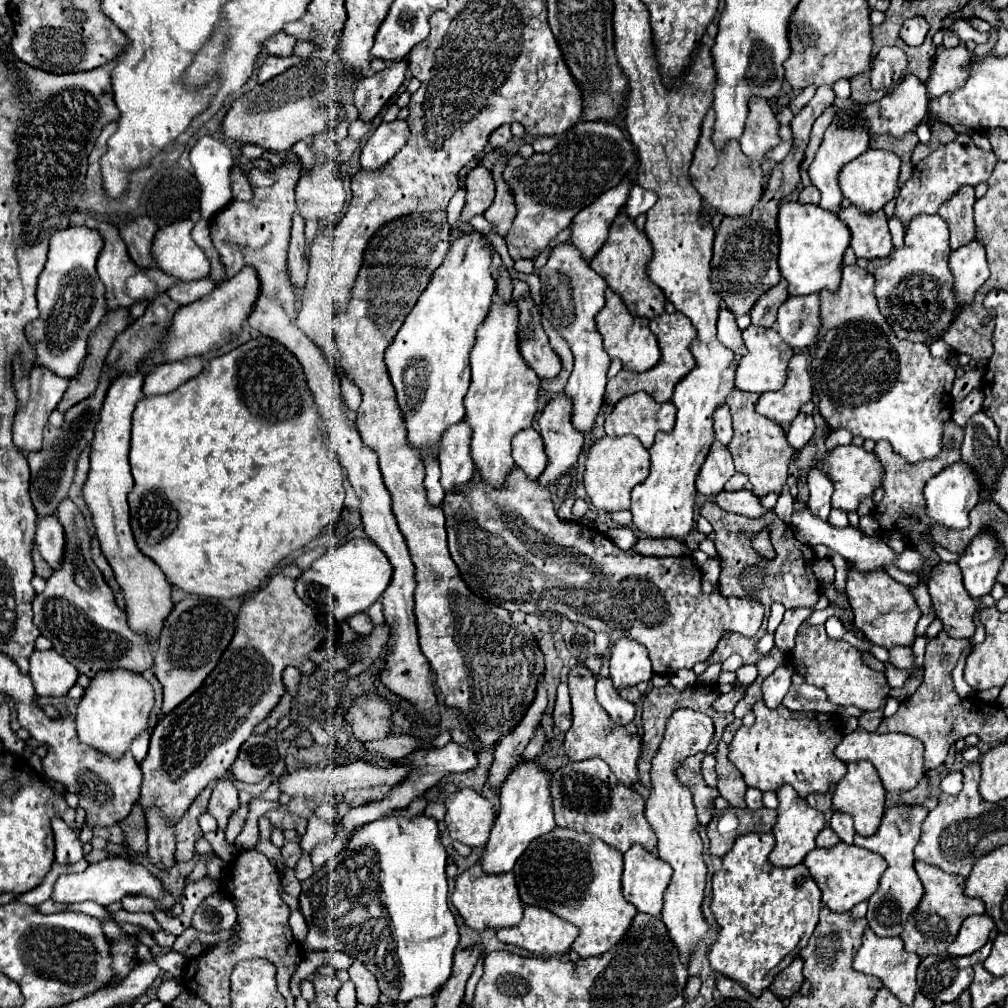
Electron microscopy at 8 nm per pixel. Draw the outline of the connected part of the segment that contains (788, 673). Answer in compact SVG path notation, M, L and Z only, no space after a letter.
M780 662L778 668L764 680L762 694L764 694L764 704L768 708L780 706L782 698L792 686L792 676L794 676L794 666L788 662Z

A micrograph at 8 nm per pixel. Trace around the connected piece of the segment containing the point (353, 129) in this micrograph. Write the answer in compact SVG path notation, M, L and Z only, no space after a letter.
M354 120L354 122L350 124L350 128L348 128L348 136L350 136L352 140L360 142L360 140L368 134L368 130L370 130L370 124L364 124L362 120Z

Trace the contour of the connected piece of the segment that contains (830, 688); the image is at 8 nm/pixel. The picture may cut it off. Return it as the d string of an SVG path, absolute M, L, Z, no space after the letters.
M810 626L796 636L796 646L788 654L788 660L804 660L806 664L806 682L822 688L828 694L828 700L838 706L856 706L860 710L882 710L890 698L892 686L886 680L884 672L872 670L862 664L858 650L842 640L832 640L824 626Z

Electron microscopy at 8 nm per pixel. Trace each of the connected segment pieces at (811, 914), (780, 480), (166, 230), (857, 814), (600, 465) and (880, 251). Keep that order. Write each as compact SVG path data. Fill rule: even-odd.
M744 834L738 836L732 850L722 858L722 870L712 876L712 912L720 924L720 934L710 948L710 966L726 978L742 984L750 994L760 996L774 980L784 958L796 950L802 938L812 936L818 924L820 890L804 864L794 868L776 868L770 864L768 854L774 846L774 834Z
M734 388L726 402L730 406L730 414L732 414L732 426L734 426L734 436L728 444L728 450L732 452L734 464L736 464L736 472L742 472L748 476L748 480L752 482L752 492L756 496L764 496L770 492L780 494L786 478L788 478L788 464L792 462L794 456L794 448L788 444L786 432L782 430L780 424L776 424L774 420L762 416L756 412L756 402L758 402L758 394L752 392L744 392Z
M192 220L172 222L156 232L152 244L152 256L156 256L158 268L170 276L178 276L182 282L202 280L210 272L210 258L190 236L193 227Z
M850 762L846 776L836 784L832 808L842 810L854 818L854 830L860 836L872 836L882 820L884 814L884 802L886 802L886 790L882 786L882 780L874 768L872 762Z
M604 436L592 444L588 450L586 470L584 470L584 486L590 502L606 512L622 512L630 510L630 492L636 484L642 484L650 472L650 454L636 440L636 436L610 438Z
M848 206L838 212L838 218L848 226L852 234L850 244L856 252L856 258L882 258L892 252L894 246L884 212L862 214L856 206Z

